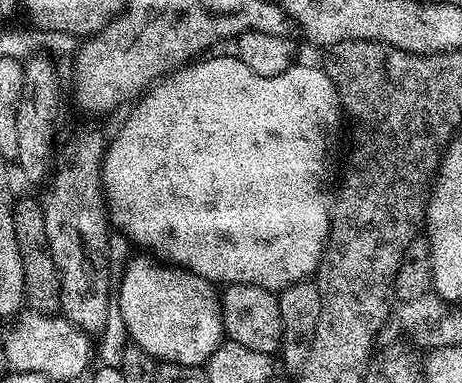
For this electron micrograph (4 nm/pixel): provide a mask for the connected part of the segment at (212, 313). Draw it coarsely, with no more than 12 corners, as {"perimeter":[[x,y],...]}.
{"perimeter":[[148,253],[124,267],[120,319],[160,363],[204,367],[218,291]]}

